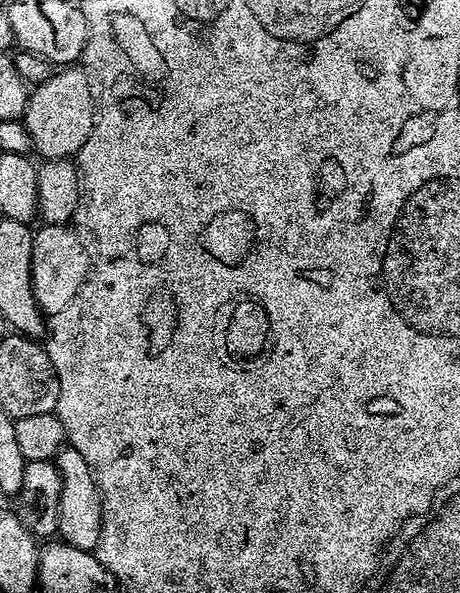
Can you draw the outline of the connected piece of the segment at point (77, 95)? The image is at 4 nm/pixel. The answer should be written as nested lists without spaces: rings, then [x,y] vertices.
[[[64,69],[59,73],[45,78],[40,88],[33,90],[28,102],[28,113],[22,122],[28,128],[35,154],[41,155],[41,160],[55,161],[58,159],[71,160],[79,156],[80,150],[86,145],[86,141],[92,136],[93,129],[98,121],[96,112],[96,100],[92,95],[92,83],[87,70]]]

